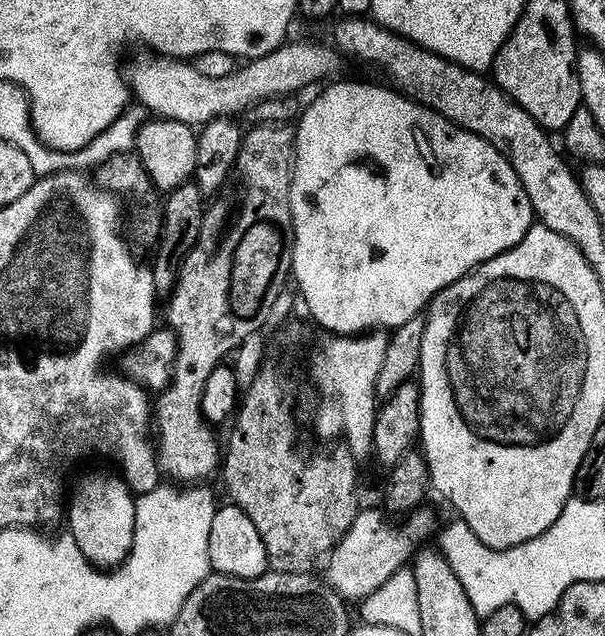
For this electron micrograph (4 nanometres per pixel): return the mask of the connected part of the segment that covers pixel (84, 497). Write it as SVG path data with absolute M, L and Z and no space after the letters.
M92 474L80 482L76 491L71 491L70 501L66 506L67 533L76 541L82 556L96 568L115 568L128 559L134 544L134 516L136 515L136 498L123 477L112 474Z

